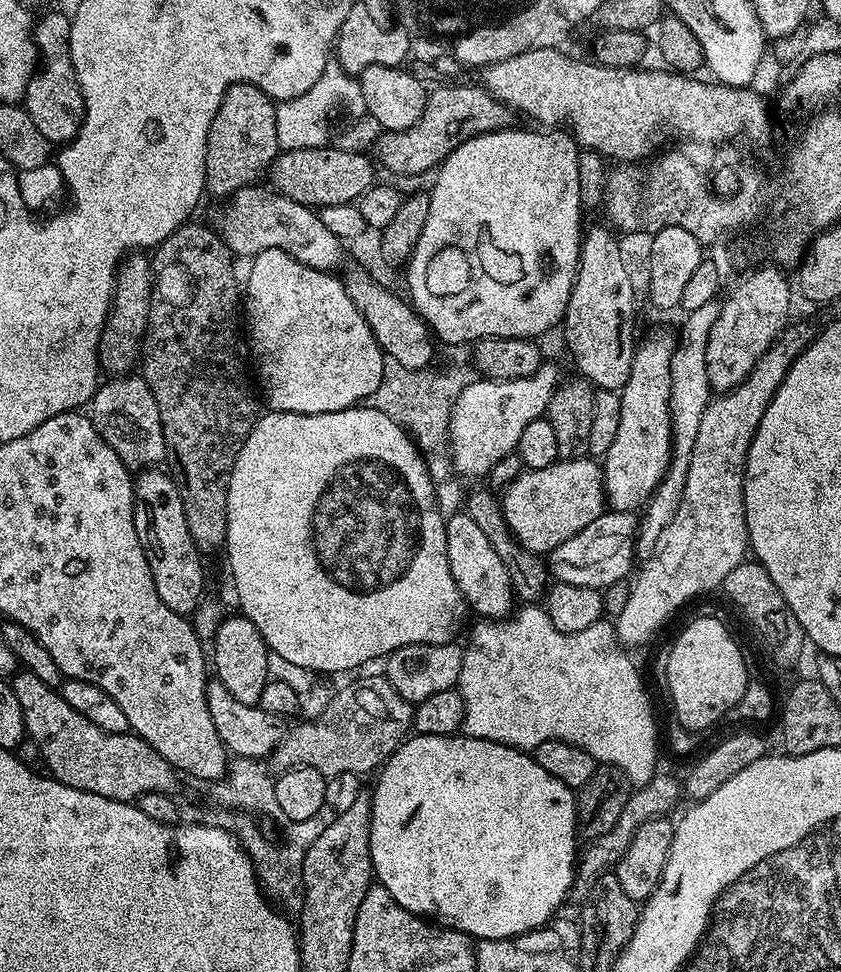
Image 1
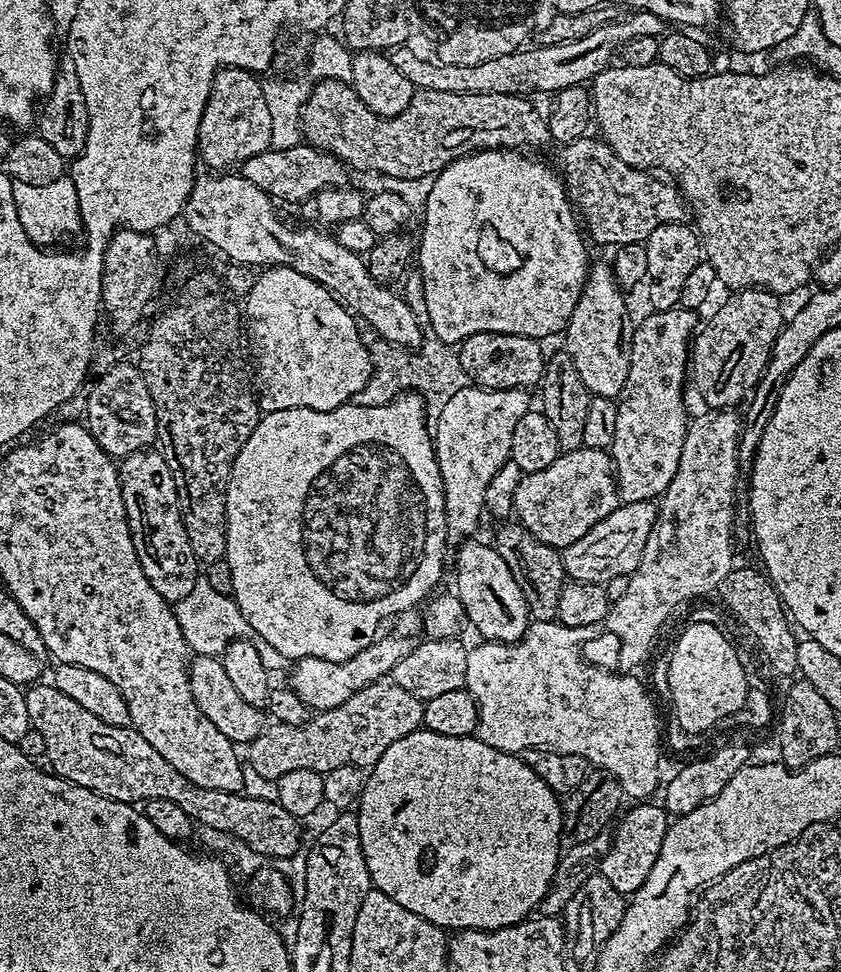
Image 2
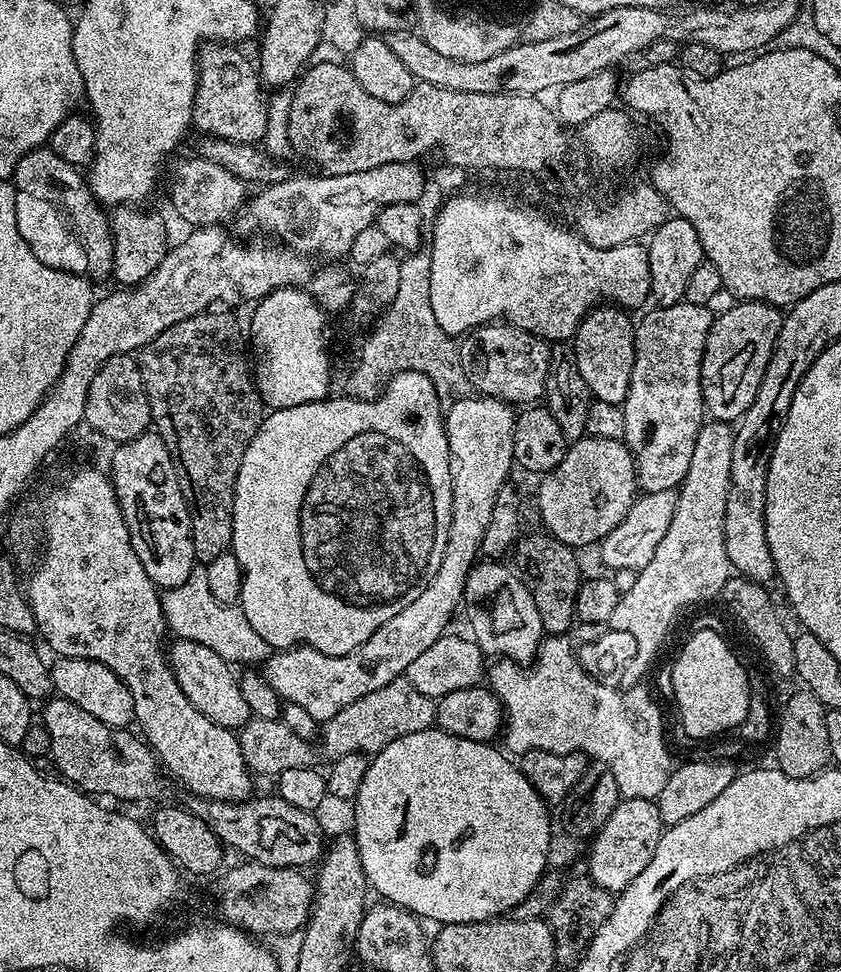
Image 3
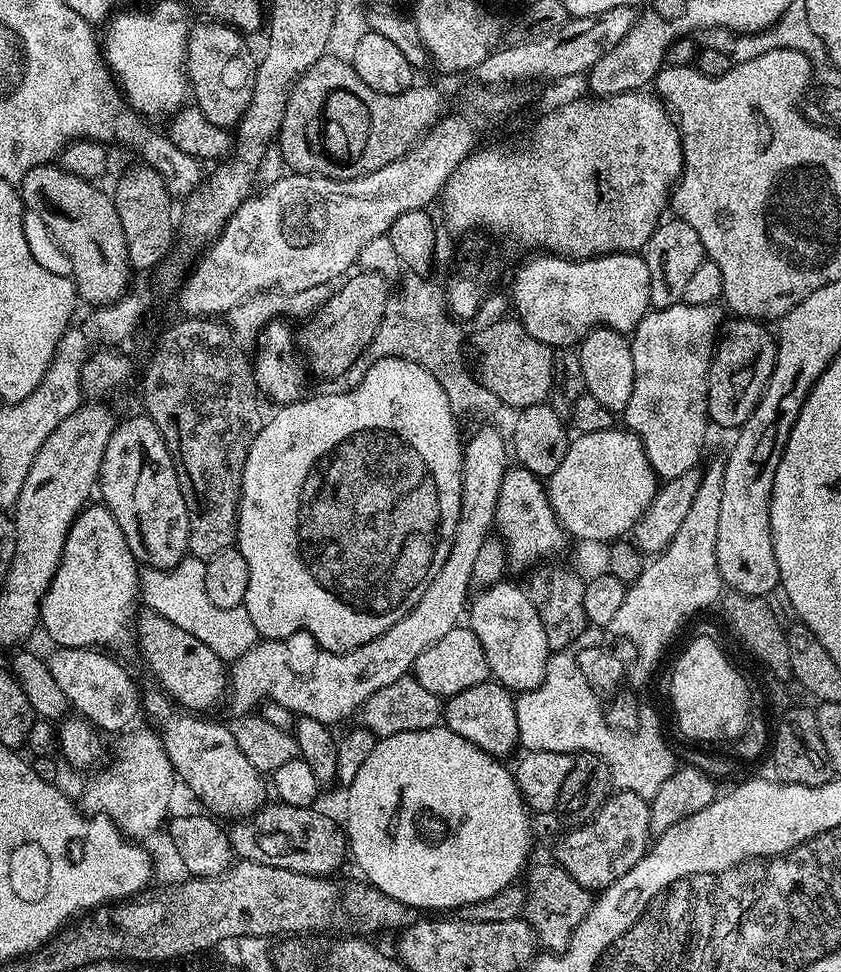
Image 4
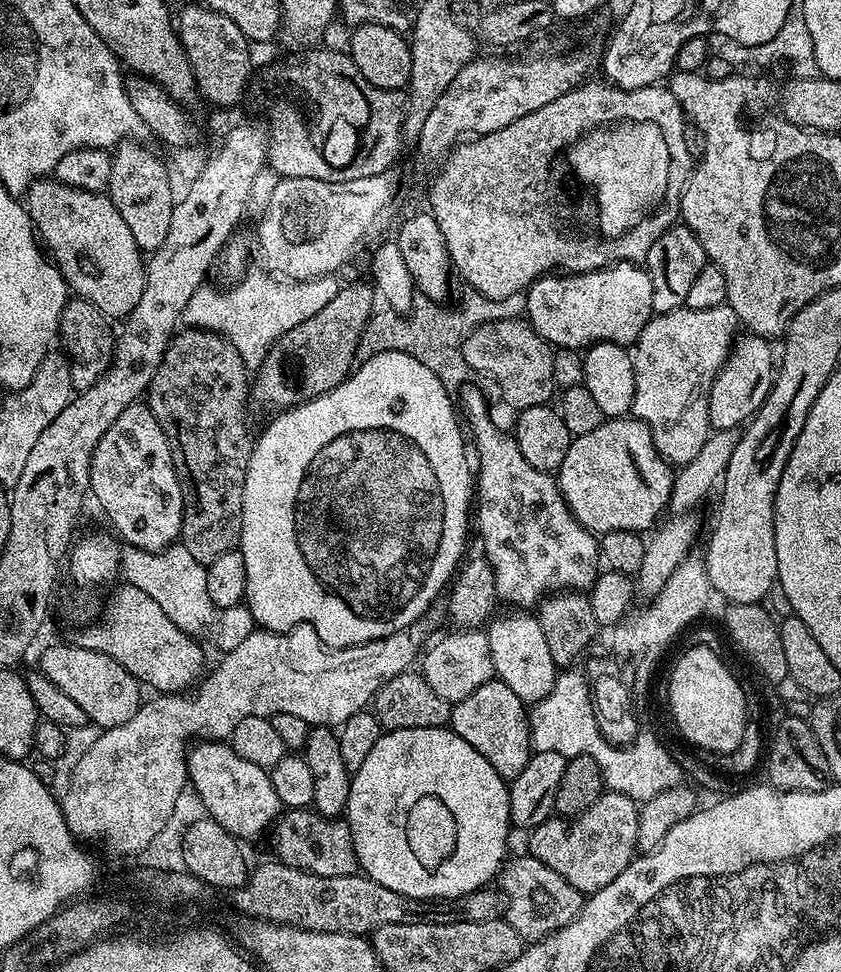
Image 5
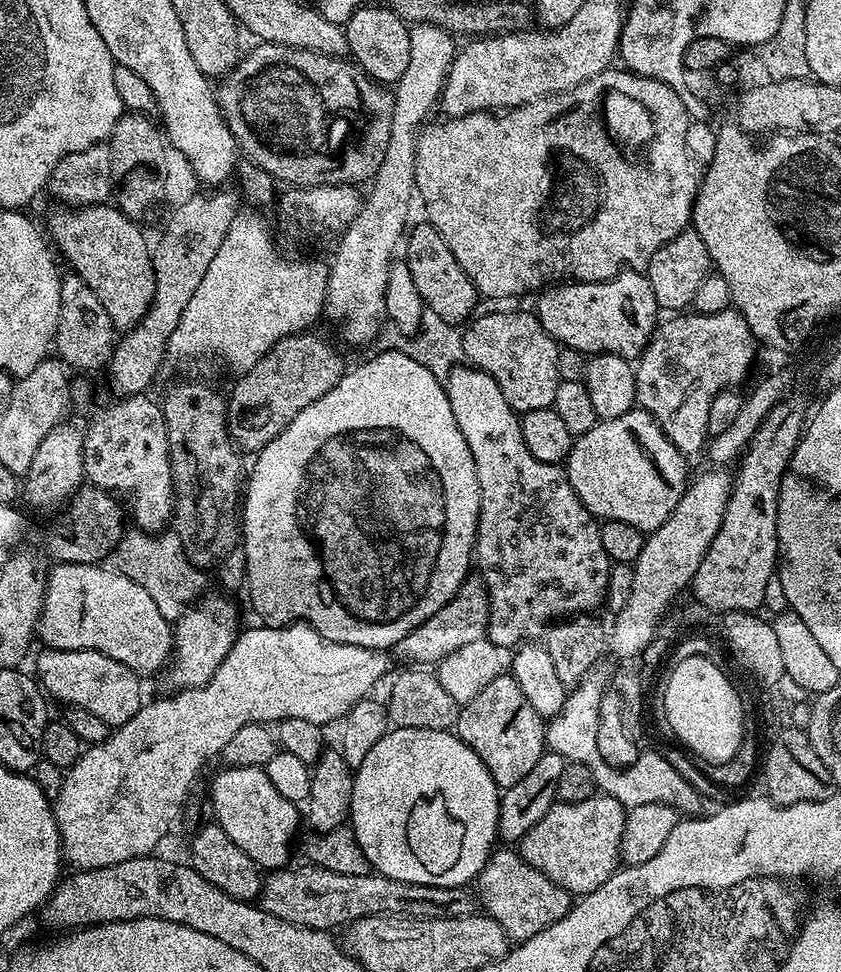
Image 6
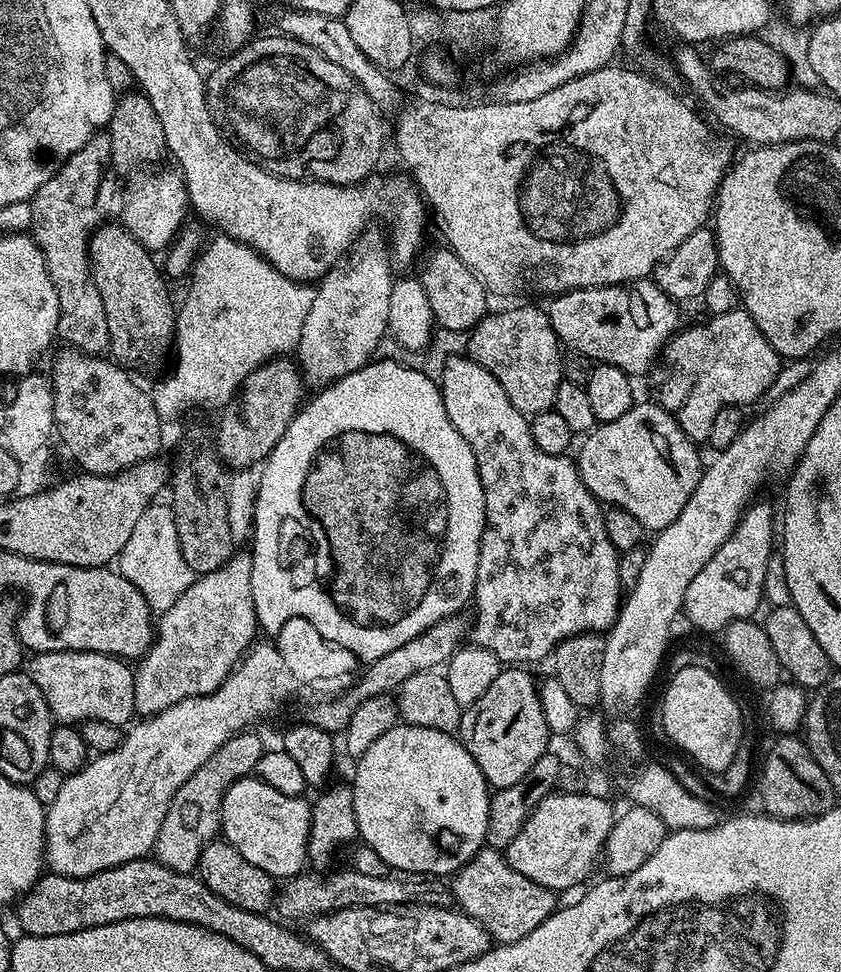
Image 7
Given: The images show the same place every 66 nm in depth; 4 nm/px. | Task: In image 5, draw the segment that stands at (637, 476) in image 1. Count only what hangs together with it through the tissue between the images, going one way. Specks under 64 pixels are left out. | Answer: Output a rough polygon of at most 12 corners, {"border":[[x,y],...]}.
{"border":[[726,302],[653,315],[631,415],[673,466],[698,456],[738,321]]}

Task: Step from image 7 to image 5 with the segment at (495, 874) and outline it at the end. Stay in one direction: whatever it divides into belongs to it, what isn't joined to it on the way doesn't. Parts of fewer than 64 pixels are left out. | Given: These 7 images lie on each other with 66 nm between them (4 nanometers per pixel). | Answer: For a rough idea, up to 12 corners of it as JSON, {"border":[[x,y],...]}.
{"border":[[531,854],[513,855],[498,887],[525,941],[562,930],[585,893]]}

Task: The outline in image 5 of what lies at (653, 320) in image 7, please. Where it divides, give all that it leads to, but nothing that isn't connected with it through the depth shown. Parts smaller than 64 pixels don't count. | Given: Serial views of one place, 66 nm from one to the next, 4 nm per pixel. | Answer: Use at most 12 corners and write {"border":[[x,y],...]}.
{"border":[[647,267],[541,276],[526,319],[547,344],[635,345]]}

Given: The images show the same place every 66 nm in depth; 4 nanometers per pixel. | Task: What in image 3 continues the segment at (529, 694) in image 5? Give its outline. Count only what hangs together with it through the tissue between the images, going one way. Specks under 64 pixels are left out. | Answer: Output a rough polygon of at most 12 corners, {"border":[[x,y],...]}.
{"border":[[473,565],[464,611],[487,657],[528,664],[545,631],[519,575]]}

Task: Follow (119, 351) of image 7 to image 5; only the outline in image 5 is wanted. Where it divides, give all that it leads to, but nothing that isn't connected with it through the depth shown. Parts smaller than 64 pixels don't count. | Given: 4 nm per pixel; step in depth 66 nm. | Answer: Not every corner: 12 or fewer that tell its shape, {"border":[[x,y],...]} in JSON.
{"border":[[41,178],[26,207],[69,289],[126,318],[146,256],[104,192]]}

